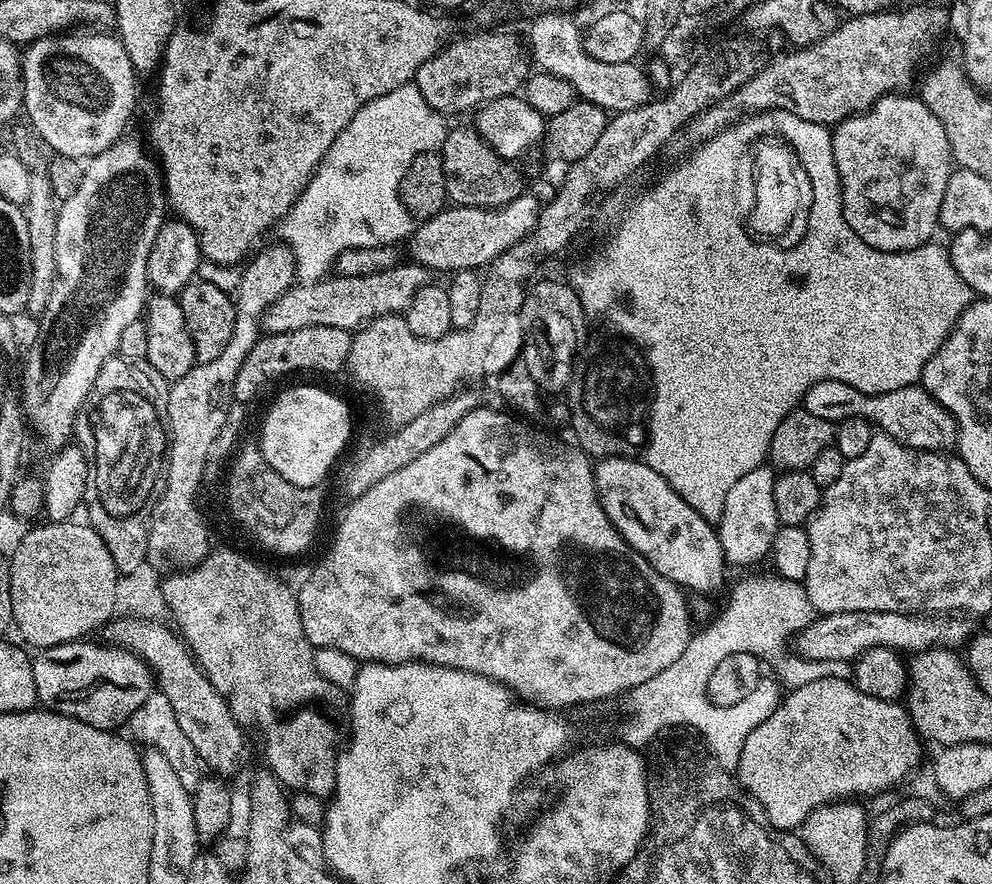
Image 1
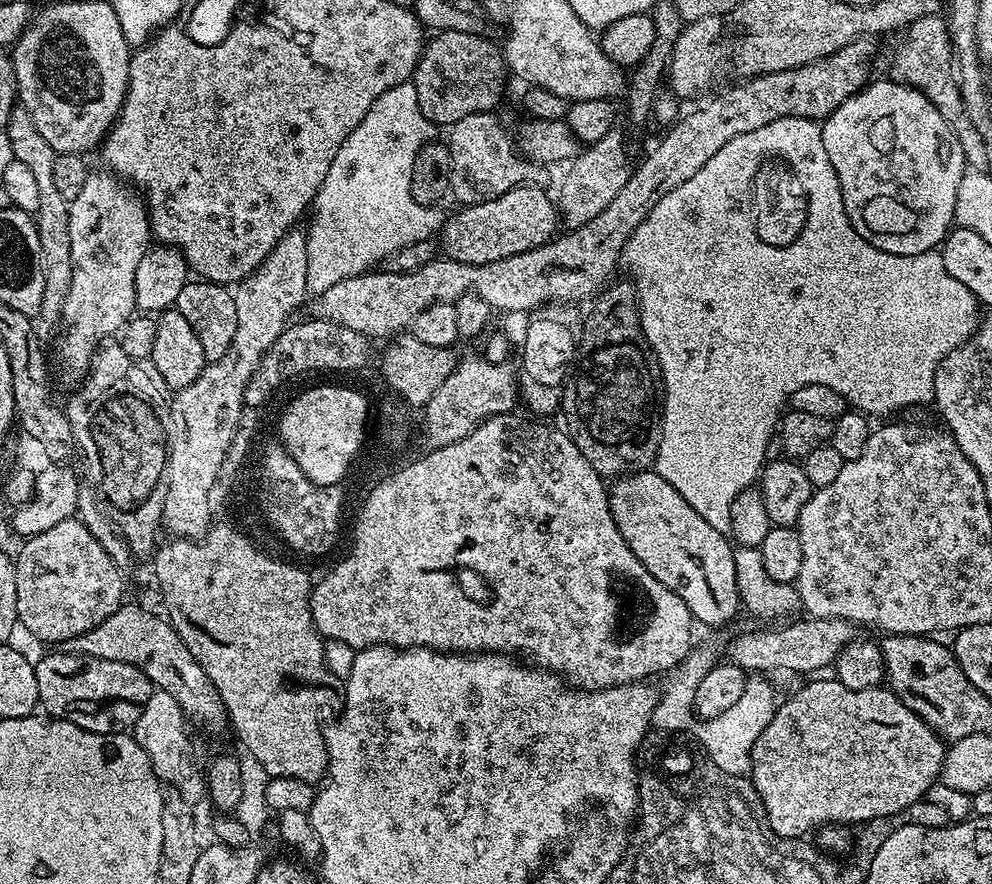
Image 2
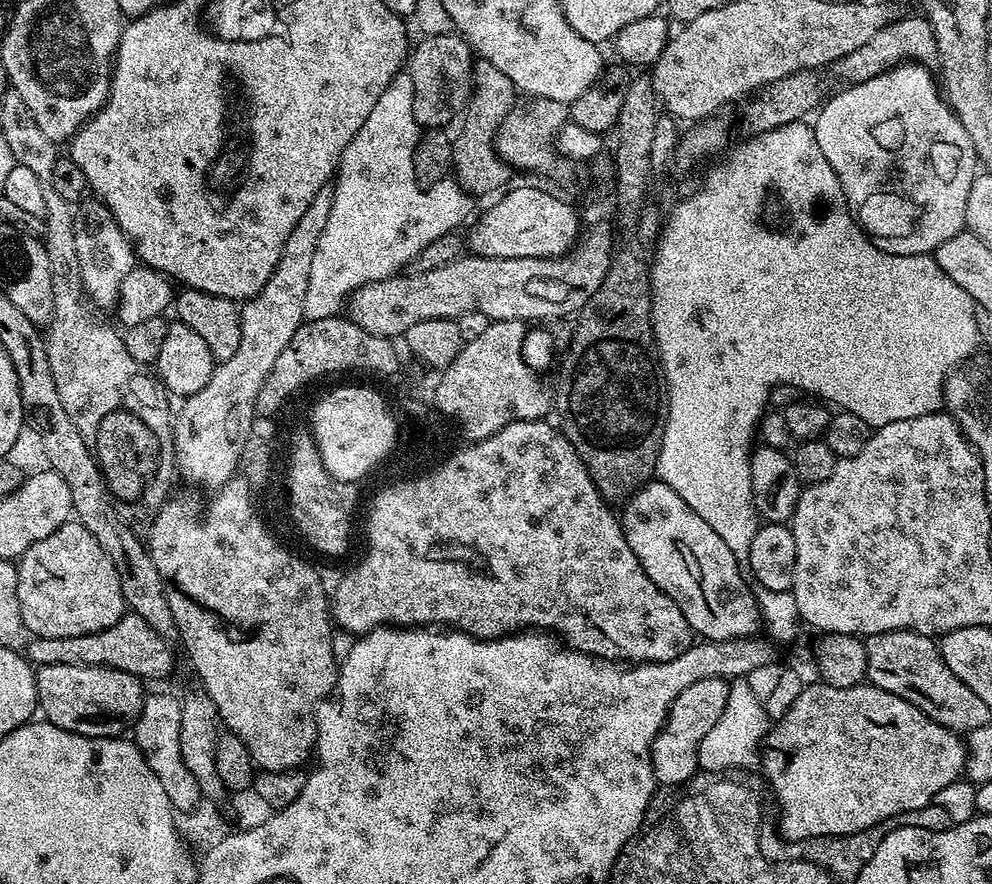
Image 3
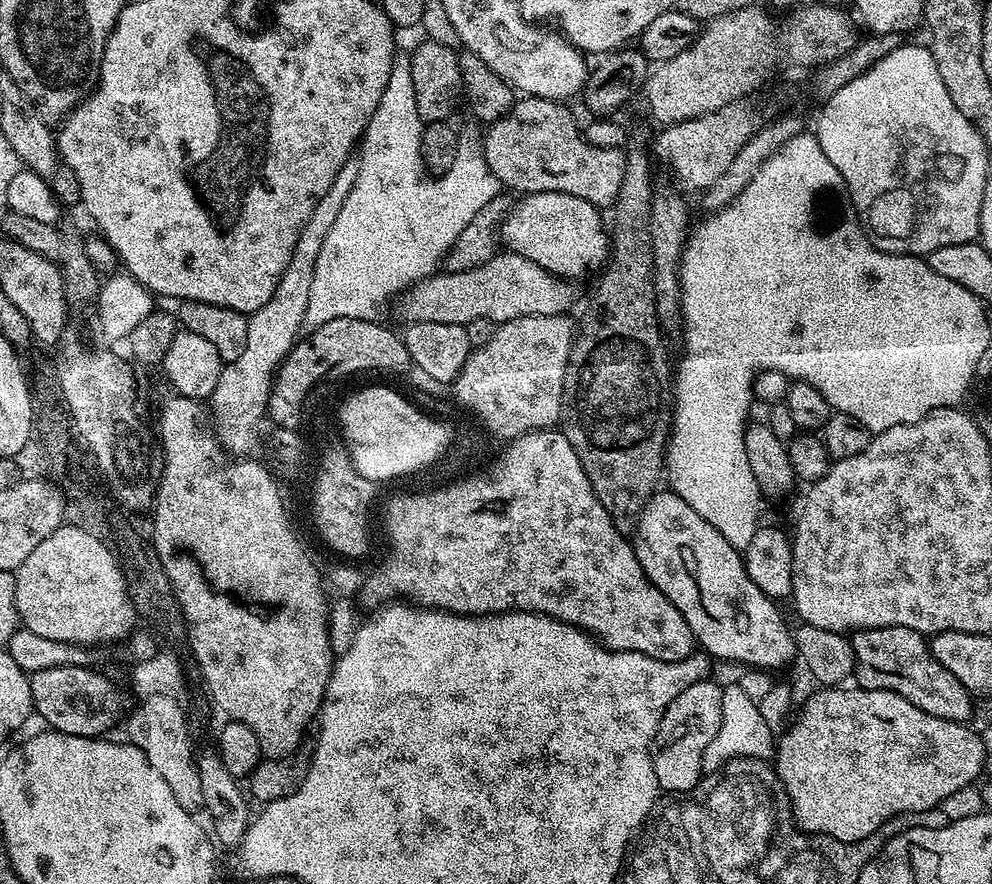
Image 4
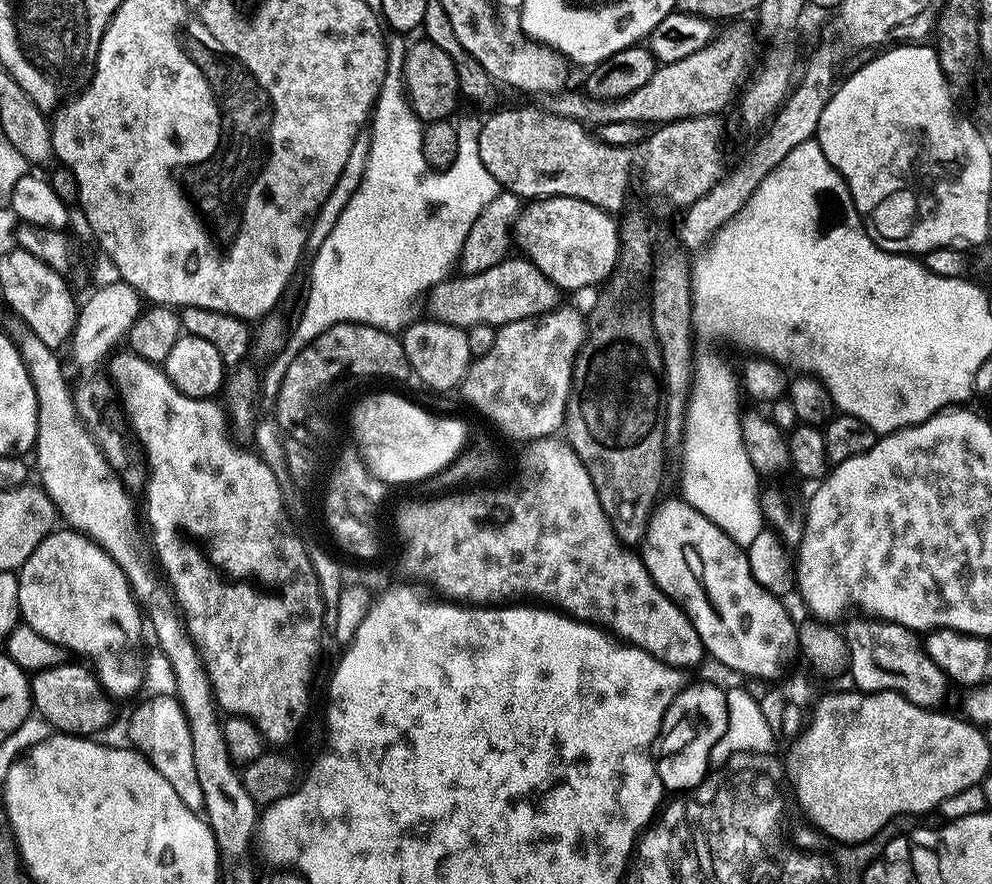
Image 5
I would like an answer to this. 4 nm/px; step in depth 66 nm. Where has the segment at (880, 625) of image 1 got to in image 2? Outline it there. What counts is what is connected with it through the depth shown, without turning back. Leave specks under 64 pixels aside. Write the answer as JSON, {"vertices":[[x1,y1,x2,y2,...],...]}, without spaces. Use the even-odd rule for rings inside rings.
{"vertices":[[803,618,804,620,793,619,791,622,793,624,788,624,785,628,780,628,777,632,748,632,740,637,737,640,732,640,728,644,728,656,726,656,727,663,738,666,739,668,744,669,745,673,748,674,760,674,756,672,776,672,781,668,784,672,805,672,805,674,811,674,812,672,818,670,819,668,827,668,829,665,835,661,836,656,839,654,848,643,857,639,858,628,857,625,851,624,848,620,830,620,828,618]]}

